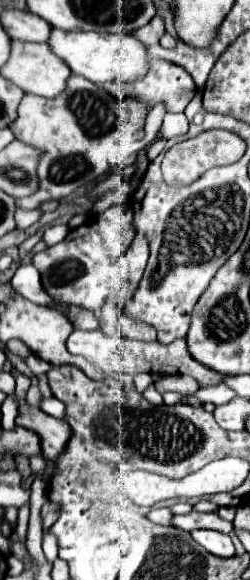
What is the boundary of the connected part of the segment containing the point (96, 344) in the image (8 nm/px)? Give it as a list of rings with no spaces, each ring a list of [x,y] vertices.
[[[76,329],[68,341],[68,351],[74,355],[82,355],[88,361],[92,361],[94,365],[98,365],[100,369],[104,369],[106,373],[114,375],[138,375],[138,373],[154,373],[160,377],[168,375],[168,363],[180,373],[180,375],[190,375],[198,381],[200,387],[208,387],[208,385],[218,385],[224,379],[228,379],[228,375],[218,375],[216,371],[210,371],[208,367],[200,367],[200,363],[196,359],[190,359],[188,347],[186,347],[186,337],[176,339],[168,345],[158,343],[158,341],[136,341],[136,339],[126,339],[126,337],[108,337],[104,331],[82,331]]]

